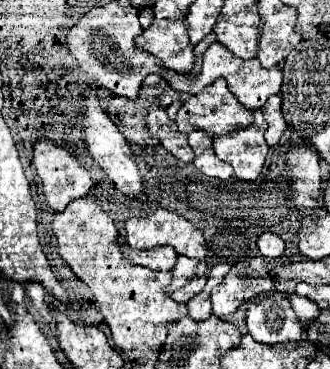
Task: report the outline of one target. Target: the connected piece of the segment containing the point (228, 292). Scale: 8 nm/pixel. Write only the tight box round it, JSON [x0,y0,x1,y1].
[212,257,274,317]

